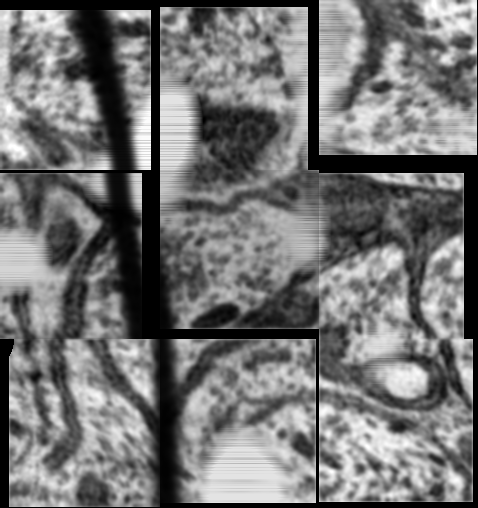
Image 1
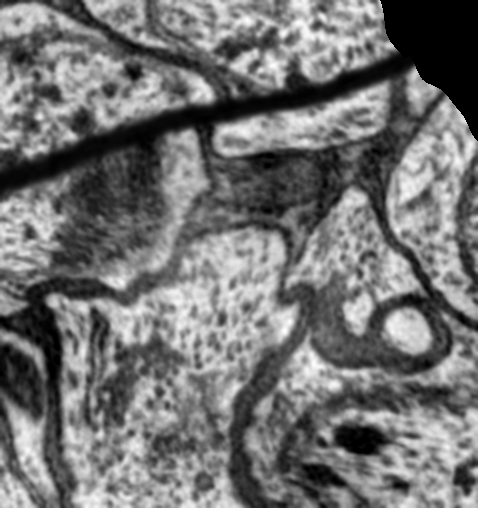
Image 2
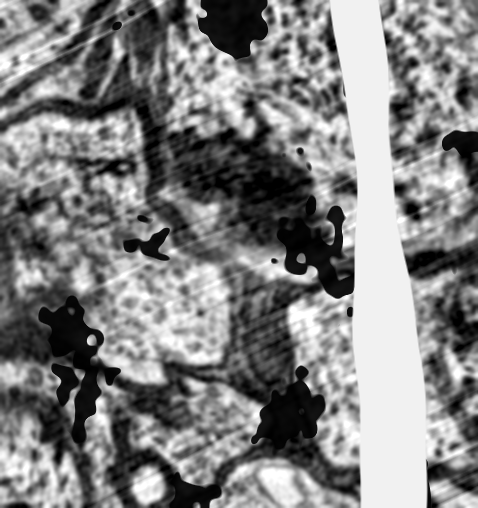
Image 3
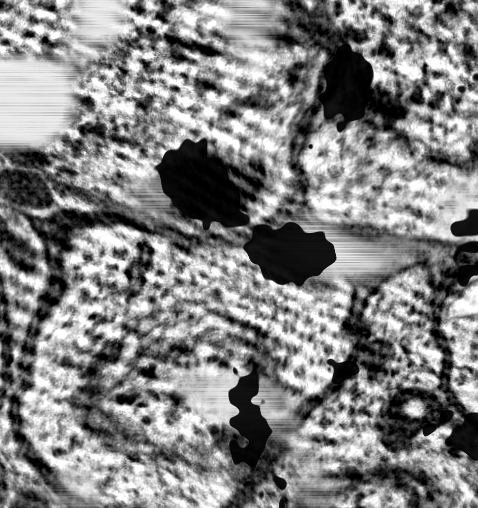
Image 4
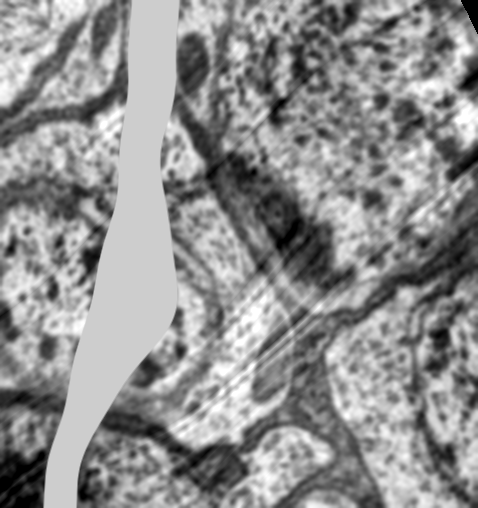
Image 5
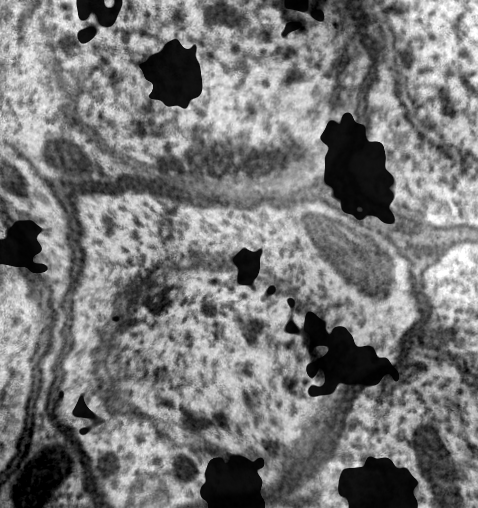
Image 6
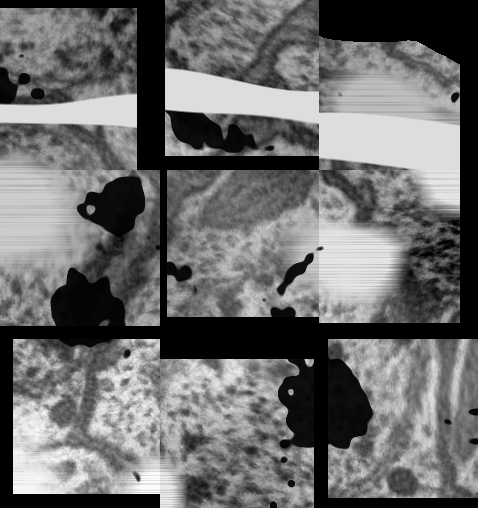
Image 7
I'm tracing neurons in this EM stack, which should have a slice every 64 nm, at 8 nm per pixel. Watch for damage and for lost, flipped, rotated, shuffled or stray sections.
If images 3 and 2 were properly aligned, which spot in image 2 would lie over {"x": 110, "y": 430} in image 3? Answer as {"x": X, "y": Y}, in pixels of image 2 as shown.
{"x": 355, "y": 363}

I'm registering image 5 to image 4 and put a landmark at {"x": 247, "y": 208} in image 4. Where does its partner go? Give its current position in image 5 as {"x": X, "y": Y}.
{"x": 301, "y": 289}

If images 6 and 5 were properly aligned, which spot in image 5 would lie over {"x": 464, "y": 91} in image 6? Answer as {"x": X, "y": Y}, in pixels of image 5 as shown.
{"x": 458, "y": 362}

